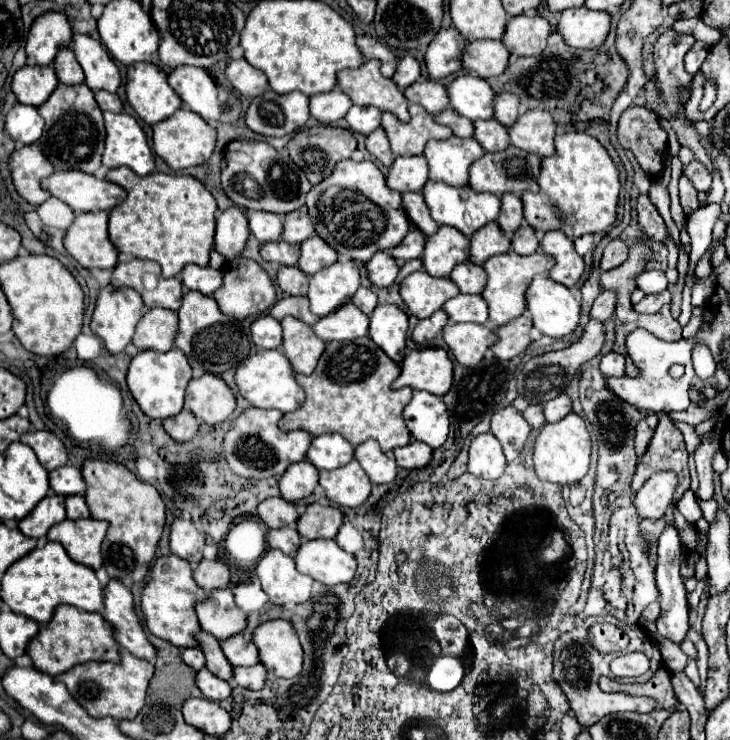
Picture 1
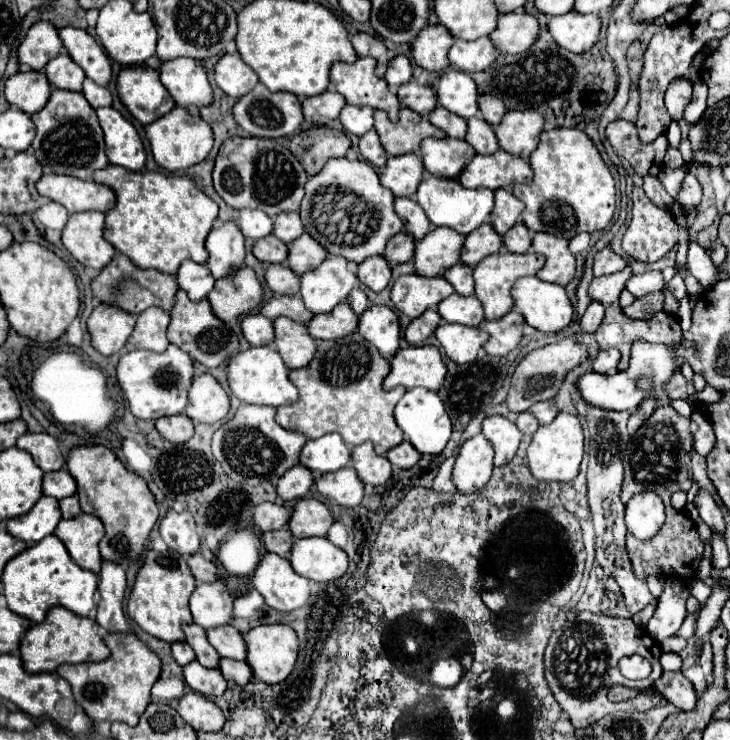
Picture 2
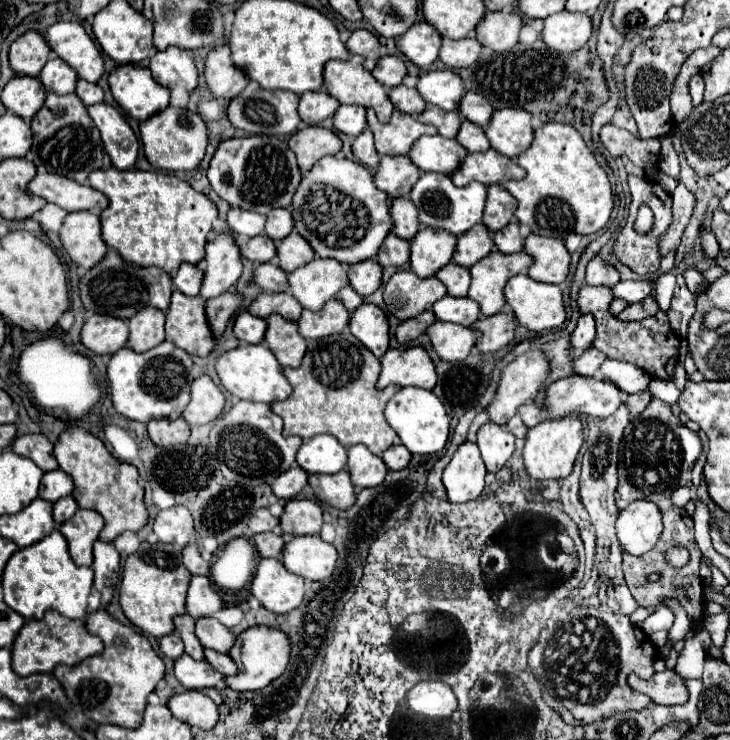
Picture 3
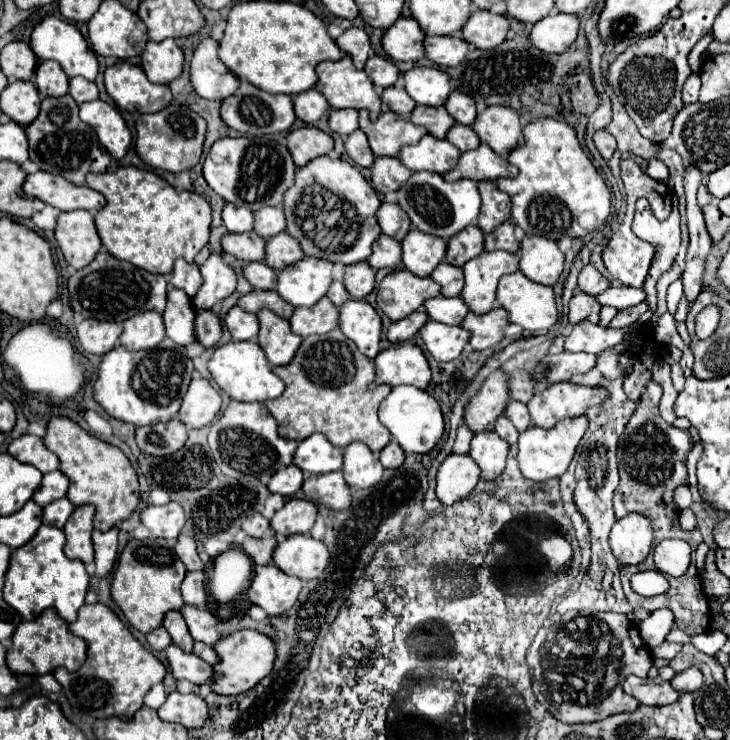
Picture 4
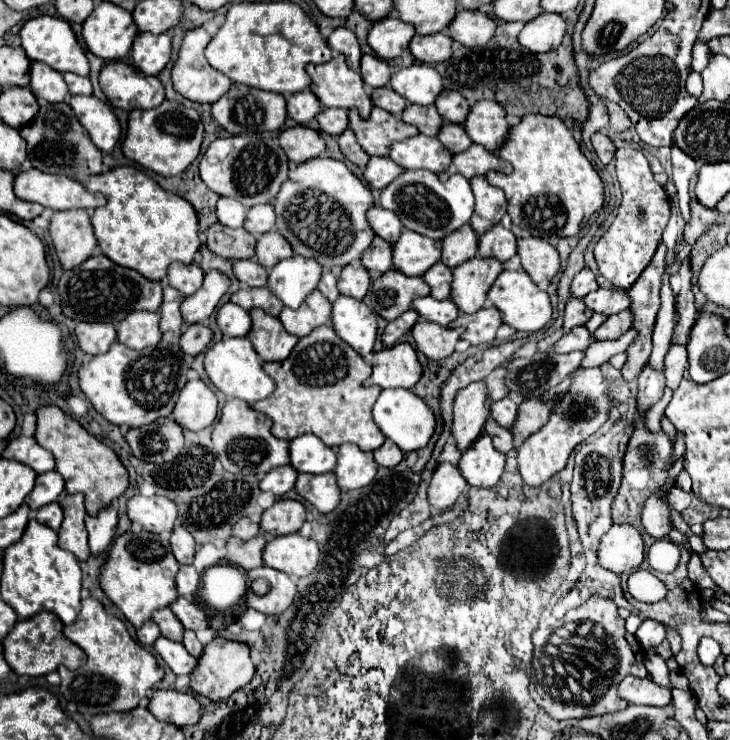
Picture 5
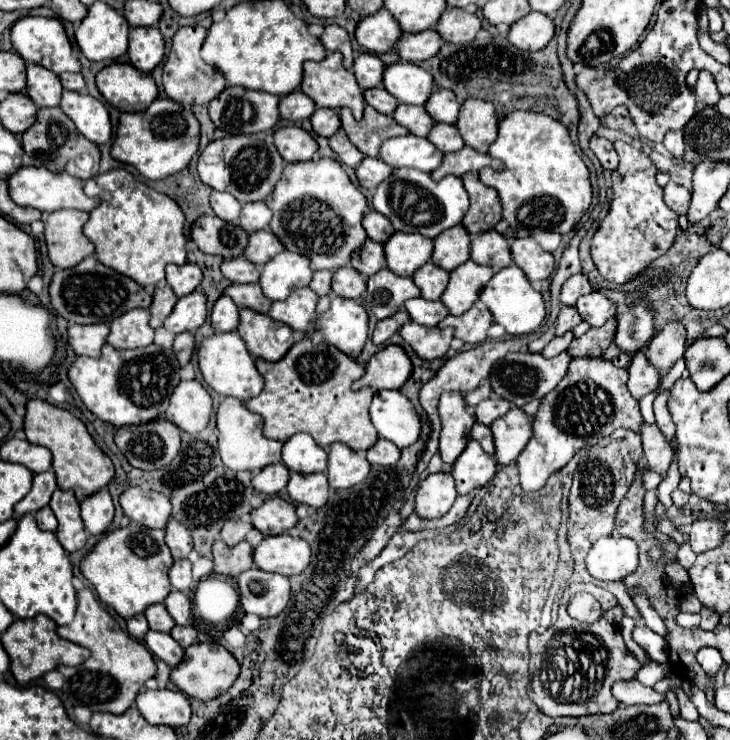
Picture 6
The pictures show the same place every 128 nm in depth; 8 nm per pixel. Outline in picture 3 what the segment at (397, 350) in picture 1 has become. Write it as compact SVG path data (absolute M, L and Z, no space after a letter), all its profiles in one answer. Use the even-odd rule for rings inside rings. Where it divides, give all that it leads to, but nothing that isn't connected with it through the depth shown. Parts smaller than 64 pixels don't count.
M362 304L350 318L352 334L374 352L376 358L382 358L390 346L390 322L384 310L374 304Z

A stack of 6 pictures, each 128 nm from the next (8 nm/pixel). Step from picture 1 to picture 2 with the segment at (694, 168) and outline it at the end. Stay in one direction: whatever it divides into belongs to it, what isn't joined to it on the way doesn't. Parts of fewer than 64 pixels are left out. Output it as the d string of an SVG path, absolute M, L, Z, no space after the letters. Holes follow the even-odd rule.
M668 146L668 152L666 152L666 160L664 160L664 162L668 162L670 168L684 168L684 166L686 166L686 162L684 162L680 150L670 148L670 146ZM686 170L686 178L682 182L678 202L684 206L684 210L690 210L692 206L700 204L700 198L702 198L702 184L690 170Z

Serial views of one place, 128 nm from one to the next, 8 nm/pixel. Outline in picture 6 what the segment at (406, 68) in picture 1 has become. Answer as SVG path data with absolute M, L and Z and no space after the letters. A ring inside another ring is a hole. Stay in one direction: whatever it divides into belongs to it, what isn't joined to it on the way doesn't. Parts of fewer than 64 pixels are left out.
M370 52L360 54L354 62L354 74L360 88L368 90L368 88L380 86L380 76L384 76L384 68L386 68L384 62L376 54L370 54Z

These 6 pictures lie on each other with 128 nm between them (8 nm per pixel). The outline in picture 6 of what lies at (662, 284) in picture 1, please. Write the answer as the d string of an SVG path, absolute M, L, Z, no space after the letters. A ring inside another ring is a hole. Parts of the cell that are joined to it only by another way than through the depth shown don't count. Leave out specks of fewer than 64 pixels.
M598 290L582 296L576 302L576 308L582 316L582 320L586 320L592 326L602 326L610 316L616 314L616 304L610 302L604 294L600 294Z

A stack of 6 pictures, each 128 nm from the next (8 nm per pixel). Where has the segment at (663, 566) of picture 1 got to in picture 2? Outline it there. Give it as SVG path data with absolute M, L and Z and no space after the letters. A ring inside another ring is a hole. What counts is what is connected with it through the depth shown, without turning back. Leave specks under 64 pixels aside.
M680 580L664 582L664 590L658 598L658 608L646 626L646 630L650 632L650 636L654 640L662 642L664 638L670 638L680 630L680 626L686 618L688 594L690 594L688 588L684 584L680 584Z

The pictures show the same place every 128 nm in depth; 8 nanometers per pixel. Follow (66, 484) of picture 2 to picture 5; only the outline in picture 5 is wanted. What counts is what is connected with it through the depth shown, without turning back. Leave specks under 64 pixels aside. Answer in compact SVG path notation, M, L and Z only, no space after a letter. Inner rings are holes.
M56 470L44 472L44 474L38 474L36 486L30 492L30 496L26 498L26 504L32 510L38 510L38 508L54 502L62 492L64 492L64 480L62 480L62 476Z

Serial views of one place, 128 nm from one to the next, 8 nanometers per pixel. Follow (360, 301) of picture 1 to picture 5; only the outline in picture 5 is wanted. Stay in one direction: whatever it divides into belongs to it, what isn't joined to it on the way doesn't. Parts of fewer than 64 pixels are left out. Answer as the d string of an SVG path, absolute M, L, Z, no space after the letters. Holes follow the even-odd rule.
M326 272L326 274L322 276L318 290L320 290L320 292L322 292L330 302L336 302L336 298L340 296L338 286L336 286L336 276L334 276L332 272Z

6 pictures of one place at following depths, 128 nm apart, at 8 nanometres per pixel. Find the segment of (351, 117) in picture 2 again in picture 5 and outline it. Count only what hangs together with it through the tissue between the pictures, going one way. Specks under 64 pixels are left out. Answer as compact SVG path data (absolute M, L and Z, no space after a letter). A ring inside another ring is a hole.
M326 108L318 116L320 128L332 136L340 136L348 128L348 110L344 108Z

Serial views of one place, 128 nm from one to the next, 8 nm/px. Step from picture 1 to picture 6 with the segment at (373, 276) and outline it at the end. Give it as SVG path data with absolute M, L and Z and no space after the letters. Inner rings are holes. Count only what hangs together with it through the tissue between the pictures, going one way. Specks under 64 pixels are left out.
M342 266L334 274L332 290L342 298L360 298L366 290L366 280L352 266Z

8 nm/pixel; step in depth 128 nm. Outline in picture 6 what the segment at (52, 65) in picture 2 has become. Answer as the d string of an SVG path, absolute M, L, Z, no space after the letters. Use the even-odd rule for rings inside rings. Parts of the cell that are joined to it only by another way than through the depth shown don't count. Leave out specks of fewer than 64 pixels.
M28 64L26 74L28 74L26 92L38 106L58 106L60 104L62 84L56 74L48 72L46 68L40 68L38 64Z

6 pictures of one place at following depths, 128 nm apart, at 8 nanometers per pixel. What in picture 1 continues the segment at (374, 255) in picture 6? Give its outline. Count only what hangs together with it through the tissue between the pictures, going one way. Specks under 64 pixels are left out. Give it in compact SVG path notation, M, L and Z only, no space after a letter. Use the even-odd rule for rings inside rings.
M410 228L410 232L406 234L406 238L392 250L392 256L396 260L412 260L412 258L420 258L424 252L424 244L426 244L426 236L418 230L418 228Z

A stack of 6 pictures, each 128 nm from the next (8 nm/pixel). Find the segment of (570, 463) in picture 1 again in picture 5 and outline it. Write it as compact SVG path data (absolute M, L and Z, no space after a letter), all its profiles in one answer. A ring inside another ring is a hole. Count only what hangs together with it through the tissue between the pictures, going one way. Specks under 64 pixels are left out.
M578 368L572 374L572 378L574 378L574 382L572 382L570 390L552 410L548 424L544 424L536 434L532 434L528 440L524 440L524 444L518 448L518 470L520 470L520 476L524 478L524 482L530 486L540 486L542 482L546 482L548 478L558 474L566 466L568 456L576 448L576 444L580 444L582 440L592 436L608 418L610 404L604 394L606 380L604 380L600 368L590 368L590 370Z

